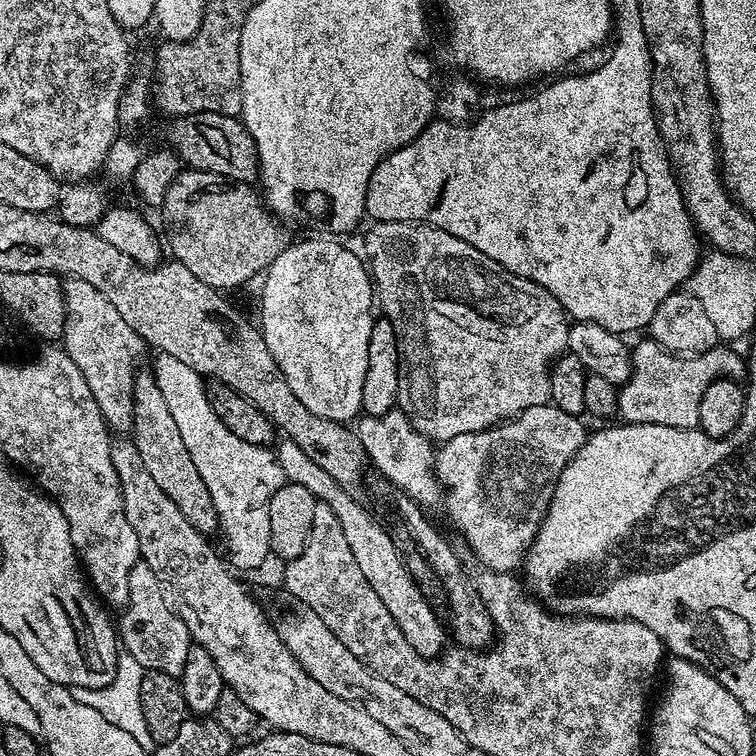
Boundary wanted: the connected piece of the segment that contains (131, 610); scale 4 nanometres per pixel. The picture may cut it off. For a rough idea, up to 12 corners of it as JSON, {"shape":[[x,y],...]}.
{"shape":[[149,564],[130,570],[118,640],[177,678],[194,641]]}

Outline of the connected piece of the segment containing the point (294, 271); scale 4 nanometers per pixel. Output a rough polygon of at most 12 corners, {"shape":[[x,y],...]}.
{"shape":[[300,240],[260,333],[298,402],[352,422],[374,319],[365,261]]}

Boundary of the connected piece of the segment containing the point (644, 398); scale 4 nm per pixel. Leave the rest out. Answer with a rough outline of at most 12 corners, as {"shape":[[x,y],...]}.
{"shape":[[643,338],[616,406],[625,424],[699,428],[715,380],[743,381],[732,346],[696,356]]}

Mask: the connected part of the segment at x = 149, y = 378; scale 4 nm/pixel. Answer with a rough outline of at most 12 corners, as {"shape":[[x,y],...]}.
{"shape":[[151,371],[132,384],[142,466],[190,526],[220,523]]}

